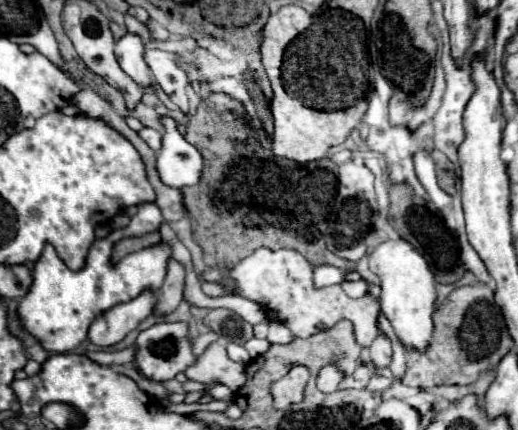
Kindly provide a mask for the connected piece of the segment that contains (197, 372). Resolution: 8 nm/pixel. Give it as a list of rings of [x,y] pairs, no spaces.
[[[210,343],[206,347],[206,351],[196,357],[194,365],[190,365],[186,371],[186,377],[192,381],[200,381],[202,385],[220,381],[224,385],[228,385],[234,393],[244,385],[246,375],[244,375],[244,365],[234,363],[228,353],[226,347],[220,343]]]

